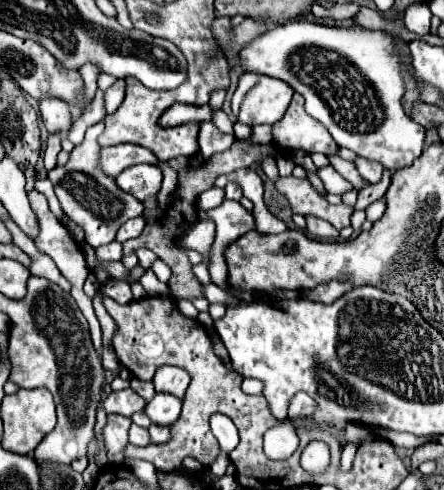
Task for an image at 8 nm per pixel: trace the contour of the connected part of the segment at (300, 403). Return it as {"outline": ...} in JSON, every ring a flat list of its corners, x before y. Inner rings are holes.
{"outline":[[299,392,297,396,293,396,293,400,289,404,289,418,295,418,295,416,311,416,315,410,317,410,317,402,309,394]]}

